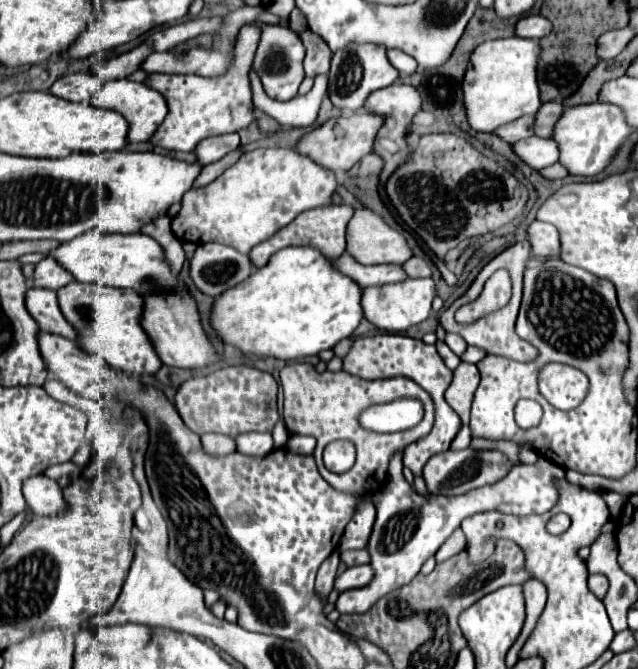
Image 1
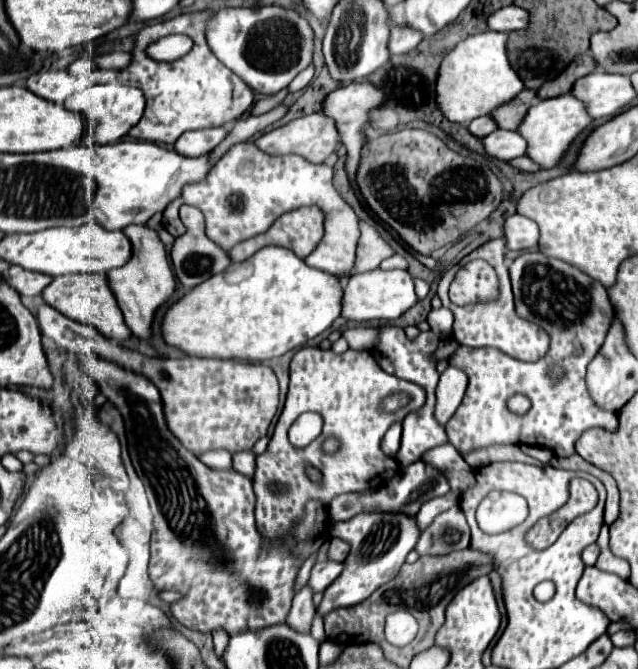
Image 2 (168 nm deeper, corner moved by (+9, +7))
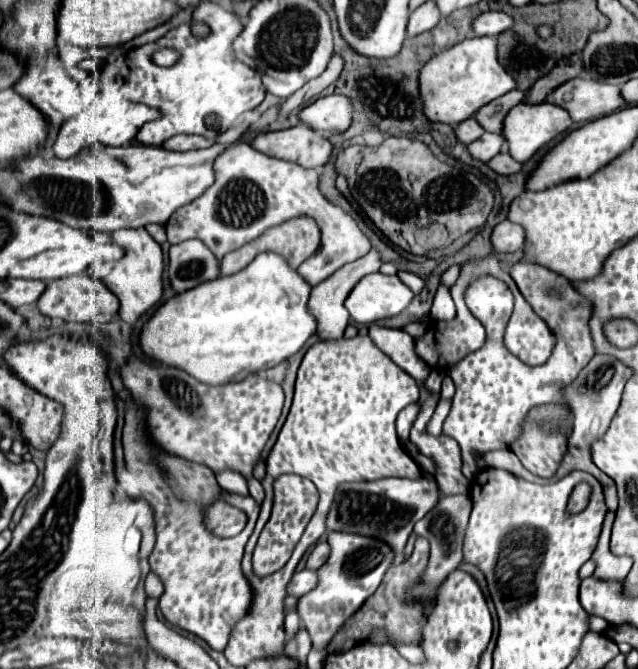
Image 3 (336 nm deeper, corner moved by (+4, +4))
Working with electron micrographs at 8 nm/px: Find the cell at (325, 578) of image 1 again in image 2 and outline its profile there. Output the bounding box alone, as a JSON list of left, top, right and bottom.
[287,585,315,631]

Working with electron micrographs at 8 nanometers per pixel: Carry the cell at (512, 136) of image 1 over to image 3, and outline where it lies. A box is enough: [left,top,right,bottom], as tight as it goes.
[454,118,484,144]

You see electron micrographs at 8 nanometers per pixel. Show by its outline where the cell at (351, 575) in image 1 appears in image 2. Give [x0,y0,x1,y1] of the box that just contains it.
[309,561,343,591]

